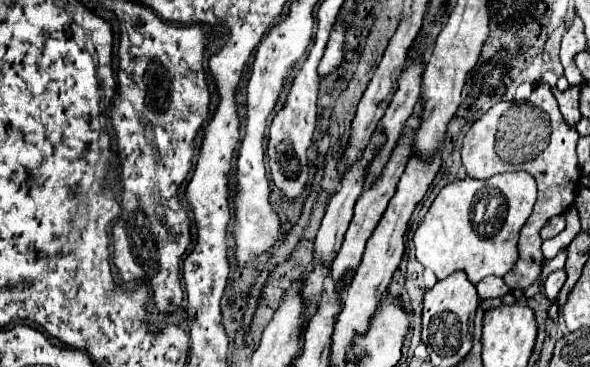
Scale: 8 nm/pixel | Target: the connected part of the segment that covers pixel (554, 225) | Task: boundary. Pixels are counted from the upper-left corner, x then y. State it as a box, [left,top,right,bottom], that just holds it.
[540,215,566,240]

